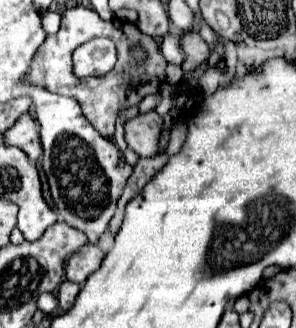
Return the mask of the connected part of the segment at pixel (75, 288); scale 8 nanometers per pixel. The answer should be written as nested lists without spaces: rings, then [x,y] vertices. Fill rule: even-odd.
[[[64,280],[64,282],[60,284],[60,288],[58,288],[56,296],[58,296],[60,308],[62,308],[64,312],[72,308],[72,304],[74,304],[74,300],[76,300],[78,292],[80,292],[80,286],[78,286],[78,284],[72,284],[72,282],[68,282],[68,280]]]

